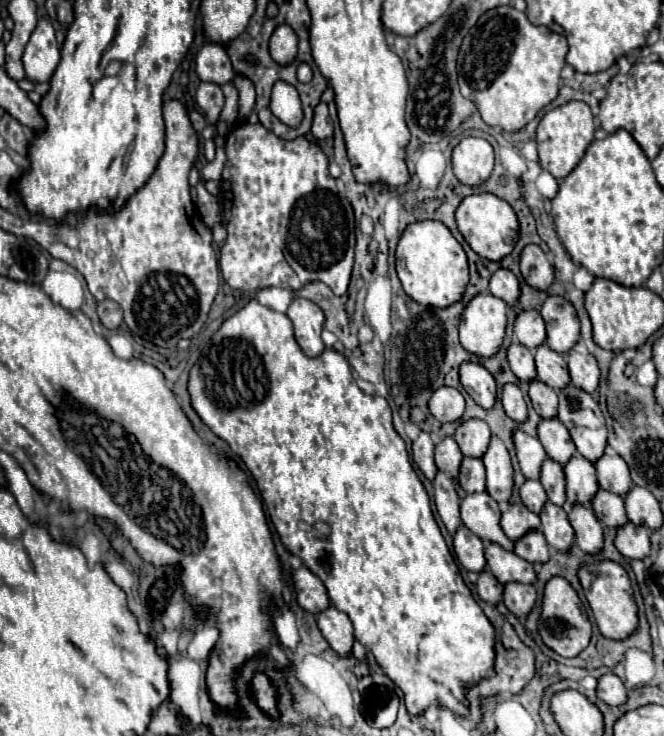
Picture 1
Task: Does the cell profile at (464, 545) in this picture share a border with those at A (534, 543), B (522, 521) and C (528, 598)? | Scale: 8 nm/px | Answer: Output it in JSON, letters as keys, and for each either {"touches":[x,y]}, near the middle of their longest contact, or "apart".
{"A":"apart","B":"apart","C":"apart"}

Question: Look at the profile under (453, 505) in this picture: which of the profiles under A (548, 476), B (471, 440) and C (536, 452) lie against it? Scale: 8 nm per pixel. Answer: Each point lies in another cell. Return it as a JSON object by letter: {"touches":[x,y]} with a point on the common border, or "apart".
{"A":"apart","B":"apart","C":"apart"}

